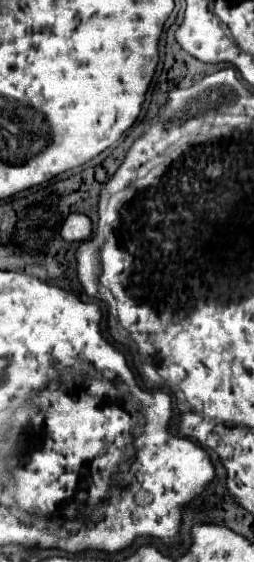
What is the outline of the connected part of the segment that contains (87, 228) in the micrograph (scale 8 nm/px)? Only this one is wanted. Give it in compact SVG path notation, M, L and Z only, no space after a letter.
M71 212L59 228L59 236L65 242L83 242L91 236L91 220L85 214Z

